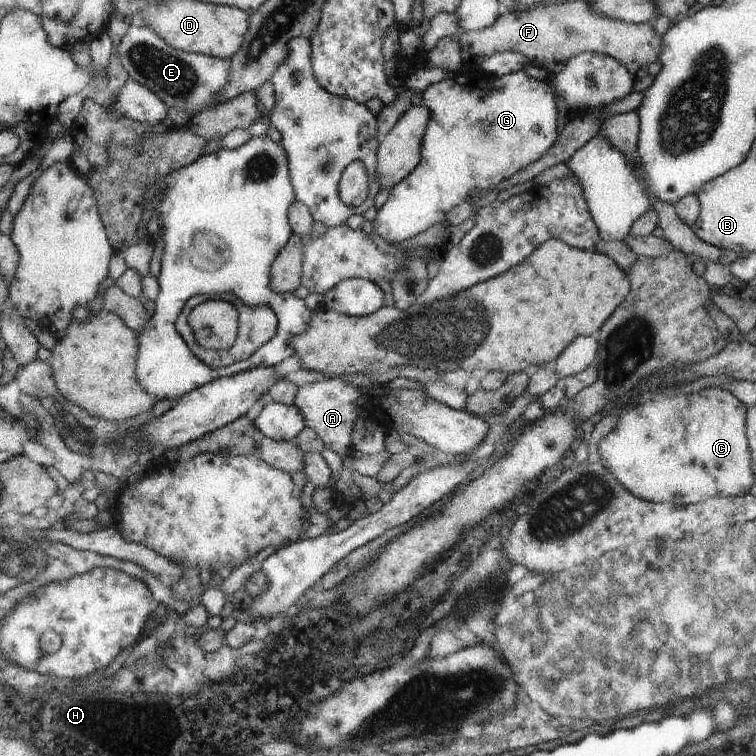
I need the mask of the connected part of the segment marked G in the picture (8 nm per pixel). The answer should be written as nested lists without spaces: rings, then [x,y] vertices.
[[[524,71],[498,77],[496,82],[491,81],[489,87],[484,89],[465,76],[442,80],[429,86],[419,101],[424,108],[430,110],[431,116],[422,138],[420,162],[413,172],[391,188],[386,202],[379,208],[372,222],[373,234],[399,246],[402,241],[436,224],[448,225],[448,221],[444,220],[446,212],[469,201],[471,191],[496,188],[528,164],[538,162],[556,139],[554,93],[549,79],[538,81],[528,77]]]

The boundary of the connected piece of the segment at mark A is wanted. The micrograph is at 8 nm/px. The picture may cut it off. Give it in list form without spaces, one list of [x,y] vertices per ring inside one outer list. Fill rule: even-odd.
[[[332,377],[297,387],[295,394],[293,405],[300,410],[306,426],[312,428],[320,436],[325,448],[338,453],[342,460],[352,450],[354,422],[358,418],[369,418],[370,414],[376,416],[376,412],[370,412],[368,396],[364,396],[358,389],[358,387],[348,384],[342,377]]]

